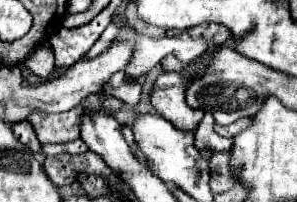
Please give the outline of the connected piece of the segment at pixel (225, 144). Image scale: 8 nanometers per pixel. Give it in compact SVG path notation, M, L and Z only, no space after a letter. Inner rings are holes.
M203 117L199 127L197 127L197 149L201 151L201 155L209 157L207 149L213 151L229 151L233 147L233 141L229 137L221 137L219 133L215 133L215 121L213 117Z

